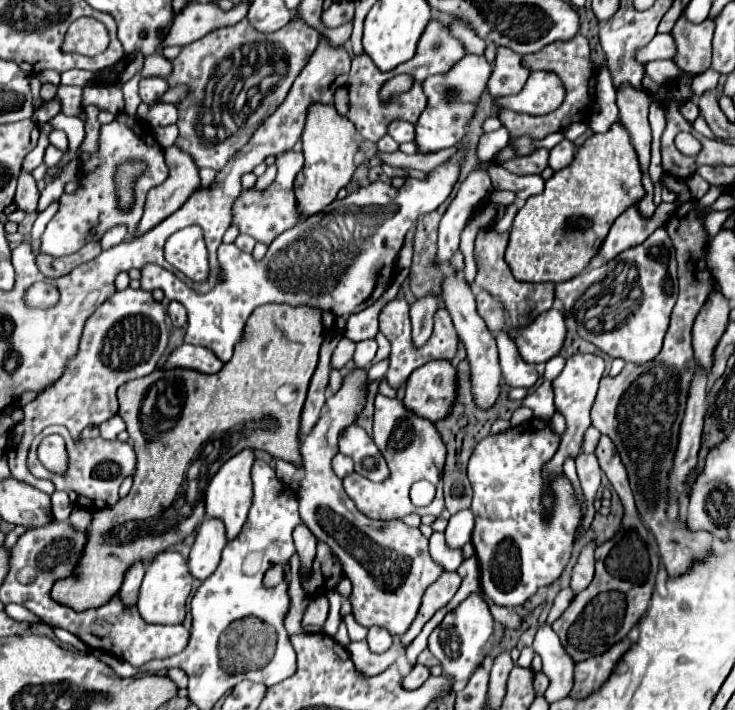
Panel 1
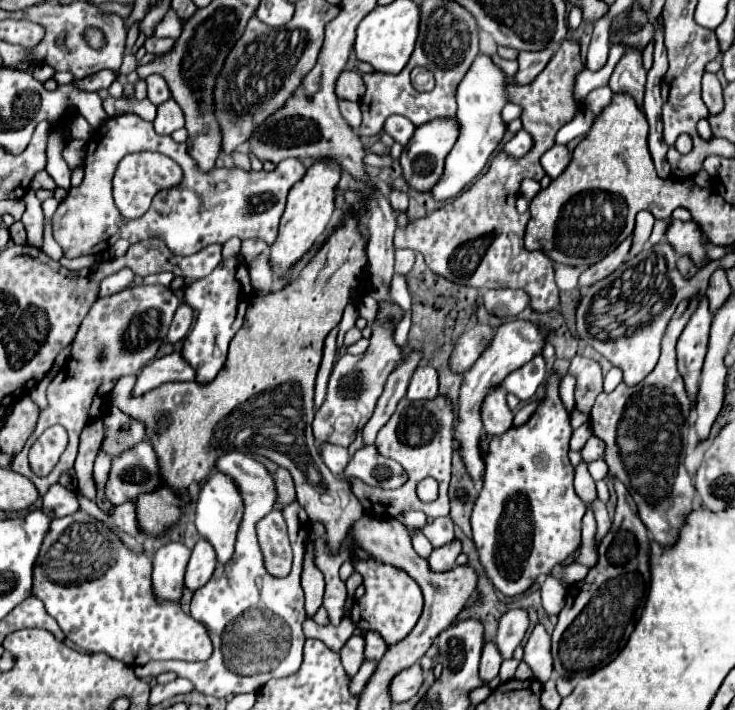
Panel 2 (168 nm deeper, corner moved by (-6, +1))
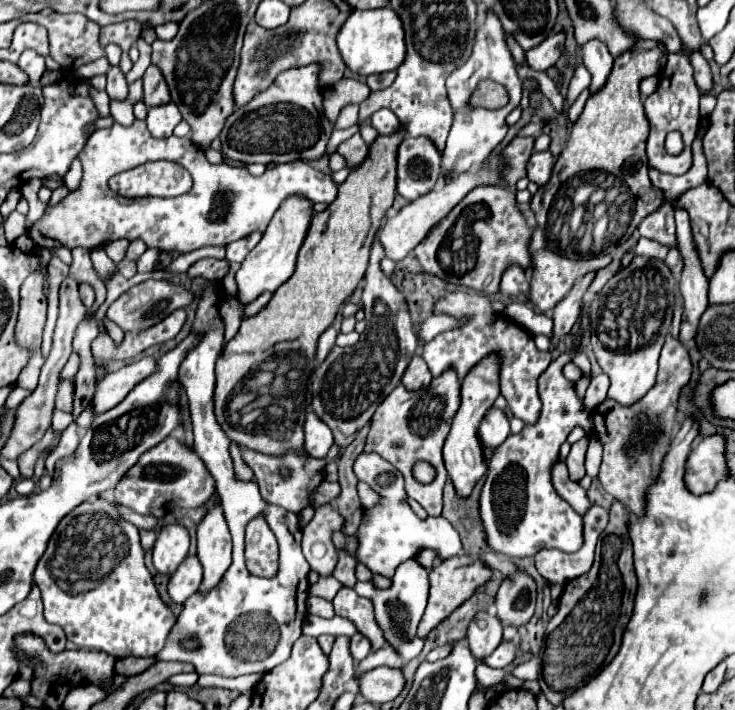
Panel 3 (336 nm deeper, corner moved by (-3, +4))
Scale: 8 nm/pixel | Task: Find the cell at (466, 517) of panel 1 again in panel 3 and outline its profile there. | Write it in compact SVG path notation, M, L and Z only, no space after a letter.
M411 558L411 560L403 562L395 570L391 588L377 590L377 588L373 588L373 582L357 582L353 586L353 590L359 596L365 596L365 598L373 600L373 604L375 604L375 616L377 616L379 626L385 632L387 644L391 644L401 654L401 658L405 662L417 658L421 654L421 650L423 650L423 640L415 636L415 630L417 630L417 624L419 624L419 620L423 616L423 610L427 606L427 592L429 592L427 570L415 558Z

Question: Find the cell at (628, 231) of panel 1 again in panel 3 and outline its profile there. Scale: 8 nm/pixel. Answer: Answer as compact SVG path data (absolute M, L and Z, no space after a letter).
M595 272L585 274L579 282L573 284L573 288L569 290L569 294L555 306L555 310L553 310L553 322L555 322L555 326L553 326L553 340L551 340L553 348L557 346L559 338L565 336L565 334L569 334L571 328L573 328L573 324L577 322L577 318L581 314L581 306L583 306L583 294L591 286L593 278L595 278Z

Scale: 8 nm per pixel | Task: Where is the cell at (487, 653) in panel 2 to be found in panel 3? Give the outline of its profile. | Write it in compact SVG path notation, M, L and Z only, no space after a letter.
M479 612L469 624L467 632L467 642L473 656L483 662L485 656L489 656L489 652L493 652L501 644L501 634L503 626L493 612Z

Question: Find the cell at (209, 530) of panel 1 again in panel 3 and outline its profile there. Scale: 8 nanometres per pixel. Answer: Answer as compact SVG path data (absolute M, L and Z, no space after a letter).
M189 554L177 572L169 580L169 596L173 602L183 604L193 592L197 592L201 586L201 562L197 560L197 554Z

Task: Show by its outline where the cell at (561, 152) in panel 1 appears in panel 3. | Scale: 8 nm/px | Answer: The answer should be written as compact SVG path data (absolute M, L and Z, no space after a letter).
M535 152L531 160L527 162L527 178L533 180L535 184L547 184L551 174L553 174L553 154L547 152Z

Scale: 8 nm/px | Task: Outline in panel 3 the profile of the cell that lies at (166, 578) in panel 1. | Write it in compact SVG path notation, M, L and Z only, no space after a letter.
M167 524L153 546L153 566L159 574L173 574L189 552L189 534L179 524Z

